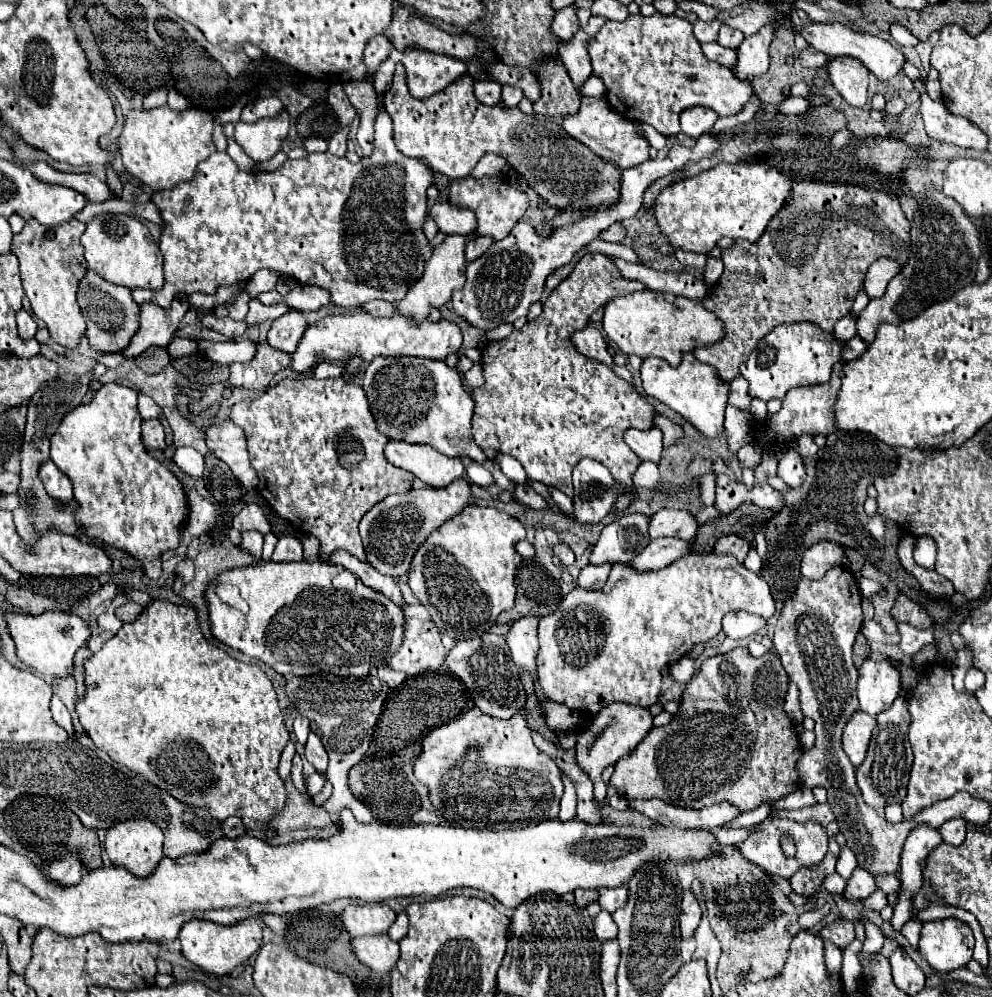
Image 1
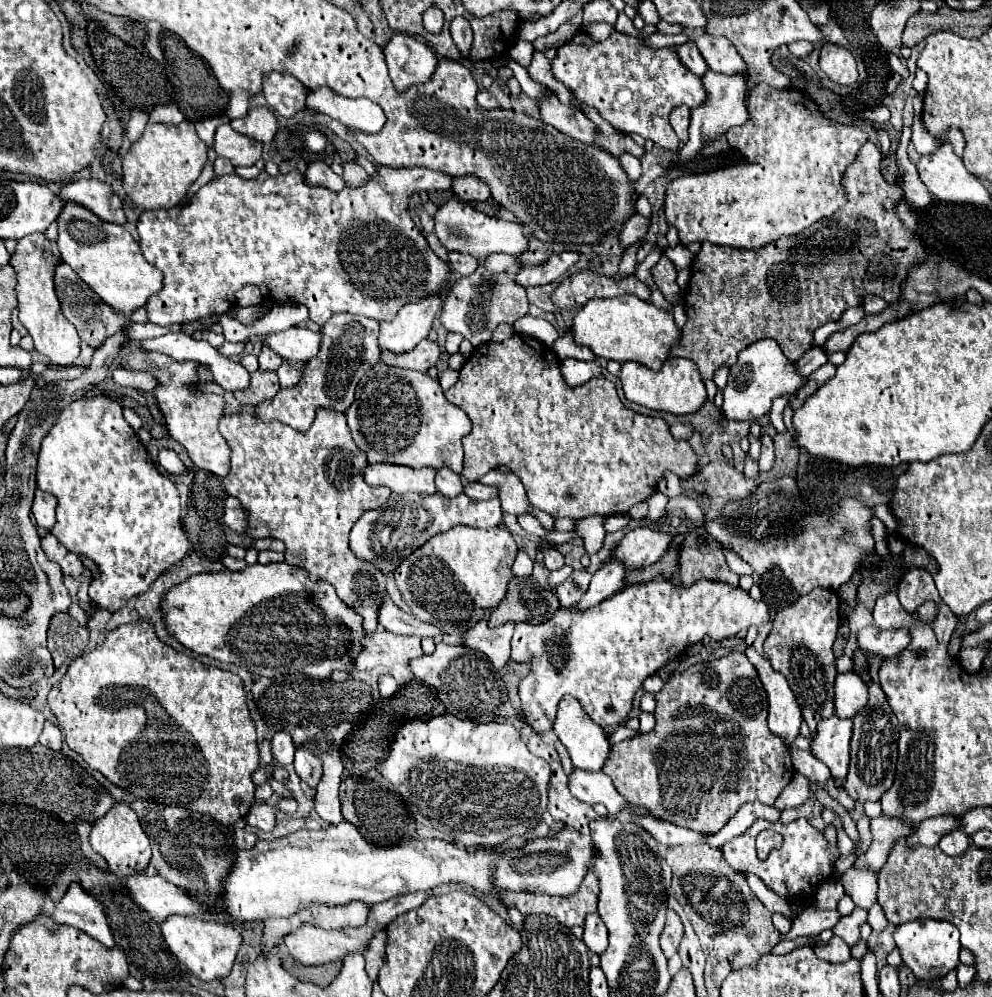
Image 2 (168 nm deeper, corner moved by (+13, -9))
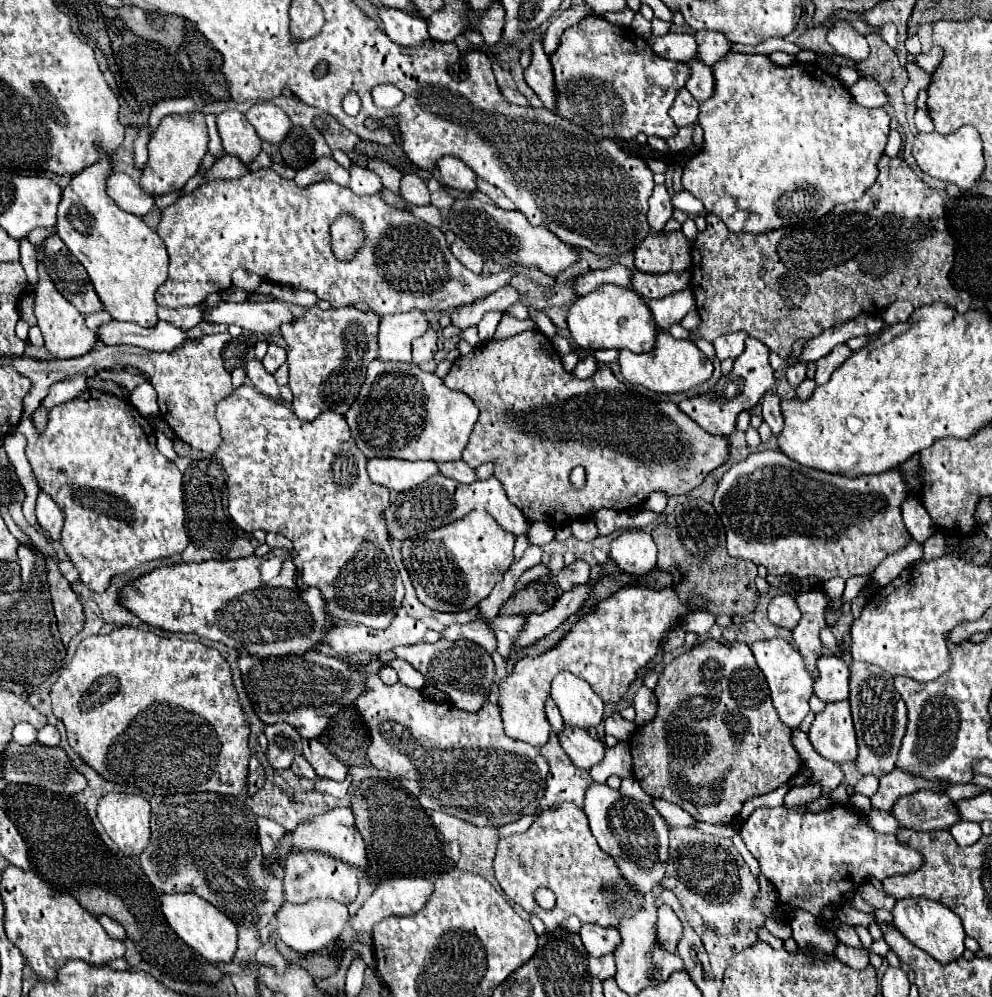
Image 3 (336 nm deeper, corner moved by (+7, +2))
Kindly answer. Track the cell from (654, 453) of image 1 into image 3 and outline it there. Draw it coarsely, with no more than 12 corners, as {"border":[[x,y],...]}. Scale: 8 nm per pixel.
{"border":[[652,492],[644,508],[662,512],[670,496],[666,492]]}

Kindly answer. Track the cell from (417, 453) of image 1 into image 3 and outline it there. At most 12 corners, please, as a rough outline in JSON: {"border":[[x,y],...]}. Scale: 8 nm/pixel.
{"border":[[368,460],[372,482],[402,492],[436,476],[436,462]]}

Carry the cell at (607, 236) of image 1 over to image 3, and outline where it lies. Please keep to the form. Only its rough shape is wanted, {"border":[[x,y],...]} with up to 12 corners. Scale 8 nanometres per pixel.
{"border":[[654,186],[650,196],[648,226],[662,232],[672,216],[670,194],[664,186]]}

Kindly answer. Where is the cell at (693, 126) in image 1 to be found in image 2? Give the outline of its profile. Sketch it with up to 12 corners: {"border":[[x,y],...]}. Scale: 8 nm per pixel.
{"border":[[686,105],[670,113],[670,125],[682,143],[688,141],[690,109]]}

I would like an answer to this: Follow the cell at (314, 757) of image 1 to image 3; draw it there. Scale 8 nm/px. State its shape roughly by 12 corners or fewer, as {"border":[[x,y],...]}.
{"border":[[304,738],[304,758],[320,778],[344,780],[346,764],[322,742]]}

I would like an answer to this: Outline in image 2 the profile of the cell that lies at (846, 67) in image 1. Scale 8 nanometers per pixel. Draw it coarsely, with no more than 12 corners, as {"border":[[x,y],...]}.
{"border":[[824,45],[820,67],[838,85],[858,79],[856,59],[842,45]]}

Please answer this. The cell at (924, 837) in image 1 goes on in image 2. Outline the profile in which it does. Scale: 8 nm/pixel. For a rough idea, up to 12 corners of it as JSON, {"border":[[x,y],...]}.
{"border":[[932,817],[918,825],[910,845],[938,845],[960,819]]}

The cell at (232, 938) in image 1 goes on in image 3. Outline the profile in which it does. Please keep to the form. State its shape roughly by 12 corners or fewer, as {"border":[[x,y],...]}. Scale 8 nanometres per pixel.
{"border":[[162,894],[172,930],[208,962],[232,962],[238,930],[196,894]]}

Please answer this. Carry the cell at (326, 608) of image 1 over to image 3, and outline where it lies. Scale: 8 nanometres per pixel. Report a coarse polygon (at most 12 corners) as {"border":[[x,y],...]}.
{"border":[[294,560],[152,570],[140,620],[256,658],[312,652],[330,626]]}

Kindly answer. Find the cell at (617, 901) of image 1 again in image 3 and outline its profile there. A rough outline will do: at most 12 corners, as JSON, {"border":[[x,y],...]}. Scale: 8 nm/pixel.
{"border":[[582,926],[580,938],[590,956],[604,956],[620,942],[616,928]]}

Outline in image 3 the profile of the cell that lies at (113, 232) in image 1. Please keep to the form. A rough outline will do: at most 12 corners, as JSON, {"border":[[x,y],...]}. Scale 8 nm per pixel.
{"border":[[104,156],[56,230],[112,318],[148,328],[168,252],[108,198]]}

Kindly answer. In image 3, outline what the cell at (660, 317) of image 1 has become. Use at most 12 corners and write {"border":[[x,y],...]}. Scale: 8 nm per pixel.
{"border":[[602,284],[568,310],[582,350],[650,352],[658,324],[630,288]]}

